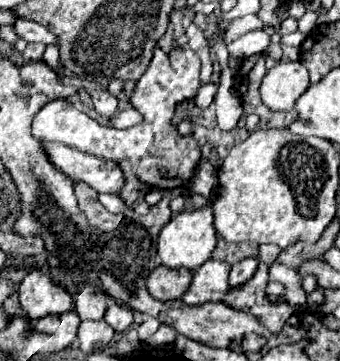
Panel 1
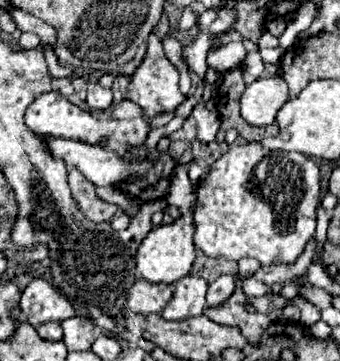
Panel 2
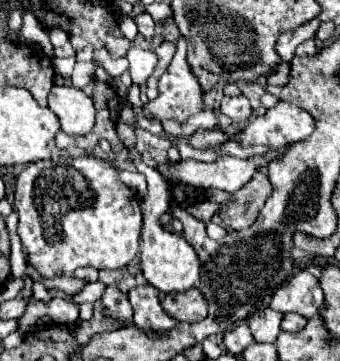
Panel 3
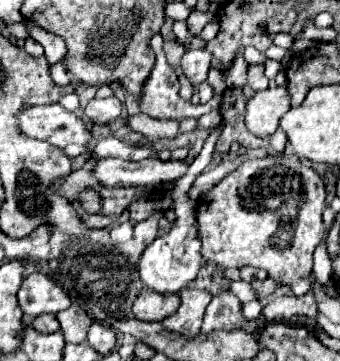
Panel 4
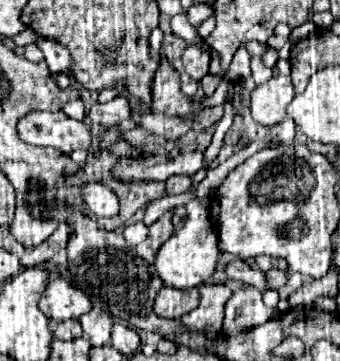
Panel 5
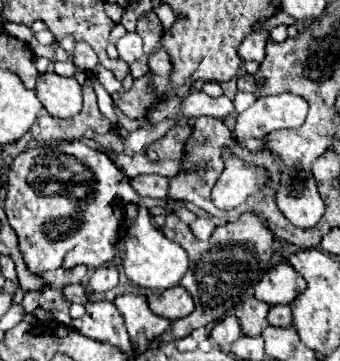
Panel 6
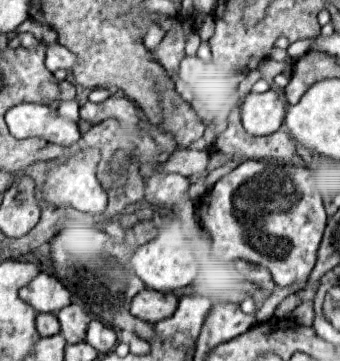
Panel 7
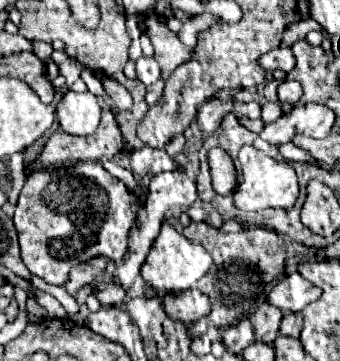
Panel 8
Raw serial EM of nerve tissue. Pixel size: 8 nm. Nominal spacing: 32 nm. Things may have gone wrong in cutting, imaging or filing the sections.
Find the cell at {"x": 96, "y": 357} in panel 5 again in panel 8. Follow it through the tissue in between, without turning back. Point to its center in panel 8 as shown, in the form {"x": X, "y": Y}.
{"x": 260, "y": 355}

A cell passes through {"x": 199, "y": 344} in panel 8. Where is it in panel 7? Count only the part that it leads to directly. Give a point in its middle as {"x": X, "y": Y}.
{"x": 138, "y": 346}

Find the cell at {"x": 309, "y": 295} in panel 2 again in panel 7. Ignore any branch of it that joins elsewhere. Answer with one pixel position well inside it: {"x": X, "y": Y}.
{"x": 339, "y": 321}

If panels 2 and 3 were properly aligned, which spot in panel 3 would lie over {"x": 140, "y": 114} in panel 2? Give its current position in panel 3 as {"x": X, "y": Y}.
{"x": 195, "y": 122}

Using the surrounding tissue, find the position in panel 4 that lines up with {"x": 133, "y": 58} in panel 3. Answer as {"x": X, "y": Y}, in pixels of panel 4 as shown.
{"x": 206, "y": 58}

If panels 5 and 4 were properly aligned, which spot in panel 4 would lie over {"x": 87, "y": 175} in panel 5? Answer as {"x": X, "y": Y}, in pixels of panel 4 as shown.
{"x": 76, "y": 171}

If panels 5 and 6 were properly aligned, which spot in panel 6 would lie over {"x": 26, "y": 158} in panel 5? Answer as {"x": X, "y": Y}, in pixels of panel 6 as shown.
{"x": 298, "y": 140}

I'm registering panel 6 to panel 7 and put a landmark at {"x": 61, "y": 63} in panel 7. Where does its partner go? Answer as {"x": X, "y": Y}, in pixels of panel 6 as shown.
{"x": 249, "y": 56}

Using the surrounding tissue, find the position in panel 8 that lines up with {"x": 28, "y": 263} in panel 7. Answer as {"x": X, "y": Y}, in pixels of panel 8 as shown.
{"x": 311, "y": 263}

